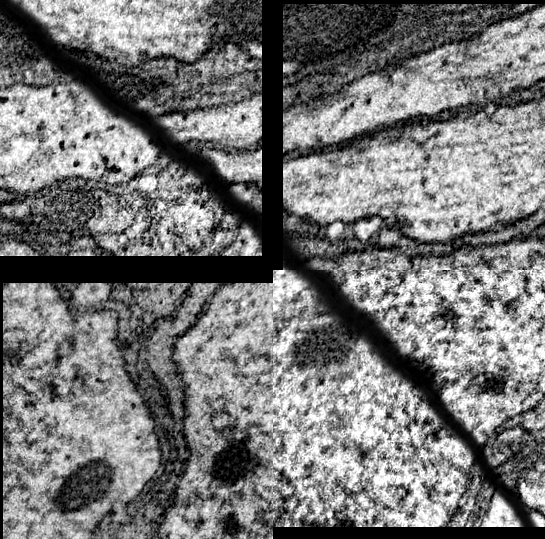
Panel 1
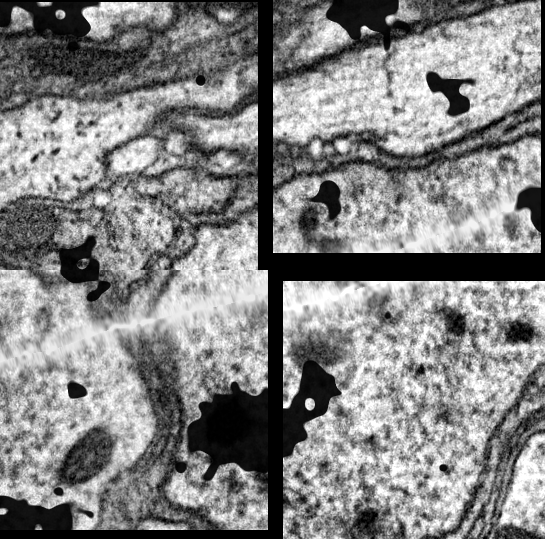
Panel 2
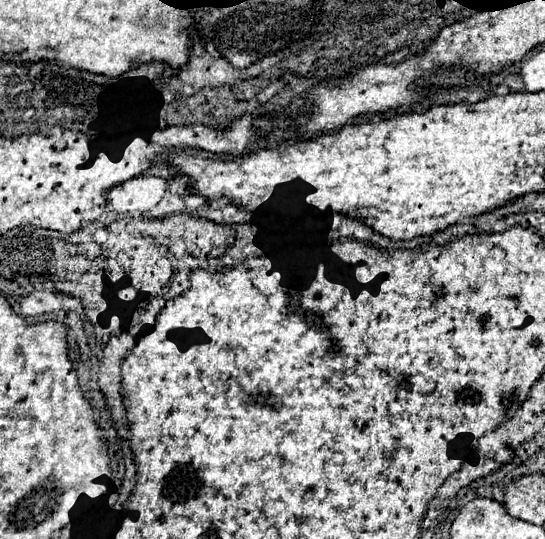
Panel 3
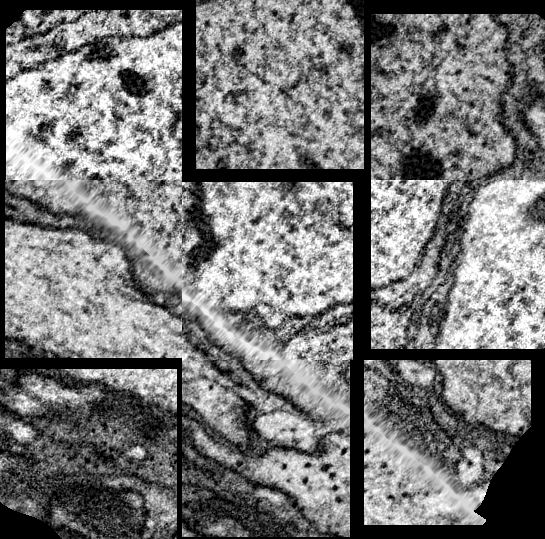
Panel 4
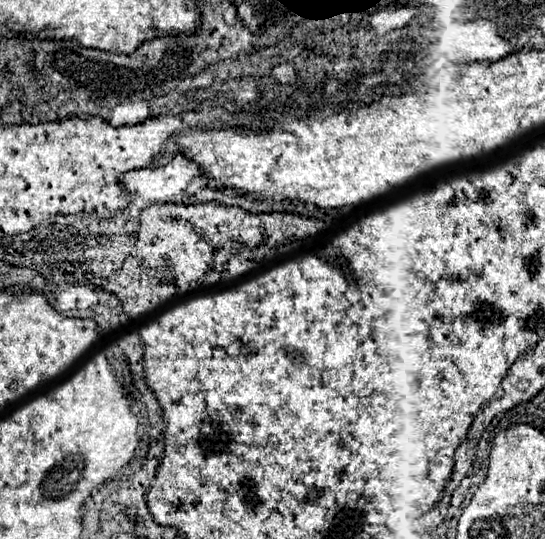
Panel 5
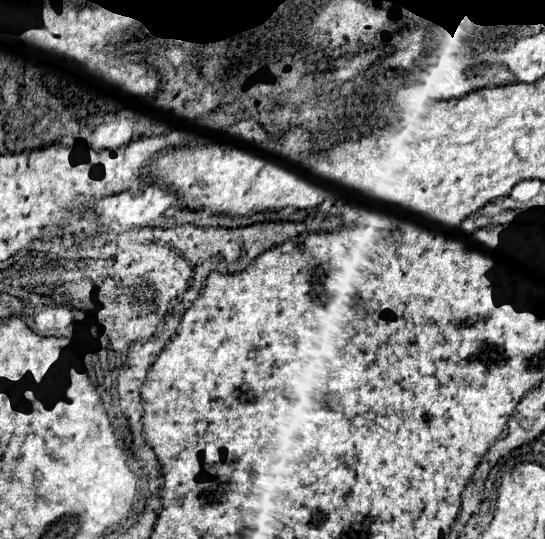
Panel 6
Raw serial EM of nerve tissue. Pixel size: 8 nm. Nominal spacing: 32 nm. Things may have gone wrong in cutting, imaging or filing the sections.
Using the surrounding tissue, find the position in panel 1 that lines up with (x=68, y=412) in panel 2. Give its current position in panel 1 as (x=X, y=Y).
(x=67, y=442)

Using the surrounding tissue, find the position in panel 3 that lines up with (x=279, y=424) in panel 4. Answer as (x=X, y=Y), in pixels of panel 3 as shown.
(x=145, y=194)

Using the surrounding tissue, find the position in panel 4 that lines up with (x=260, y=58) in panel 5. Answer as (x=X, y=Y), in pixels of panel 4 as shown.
(x=149, y=475)

